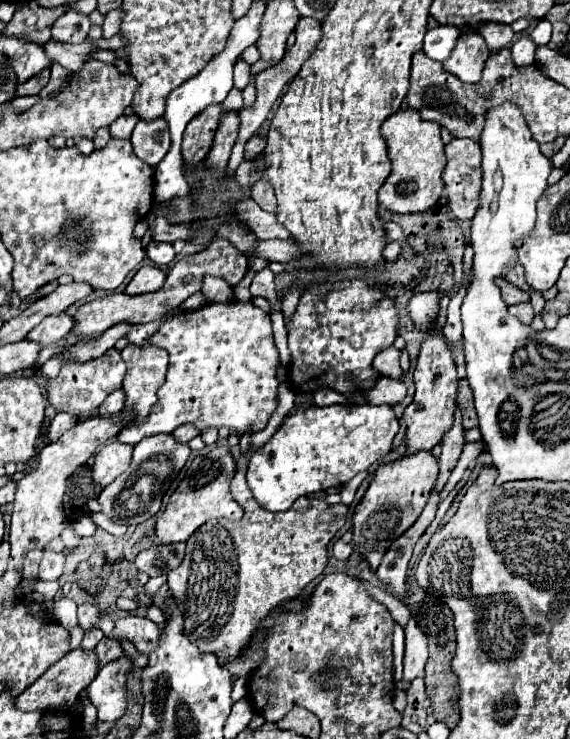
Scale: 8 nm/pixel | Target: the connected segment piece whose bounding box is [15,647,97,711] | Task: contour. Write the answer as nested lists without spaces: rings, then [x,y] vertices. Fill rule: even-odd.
[[[81,647],[75,651],[69,651],[61,661],[51,665],[33,685],[29,685],[17,699],[15,707],[19,711],[37,711],[37,709],[69,709],[75,701],[81,689],[89,687],[91,679],[97,675],[97,659],[93,651],[83,651]]]

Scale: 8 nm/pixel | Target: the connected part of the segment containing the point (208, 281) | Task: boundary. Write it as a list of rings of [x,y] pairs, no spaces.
[[[205,277],[203,279],[203,287],[201,287],[201,293],[211,301],[219,301],[219,303],[225,303],[229,299],[233,299],[233,289],[223,281],[223,279],[215,279],[215,277]]]

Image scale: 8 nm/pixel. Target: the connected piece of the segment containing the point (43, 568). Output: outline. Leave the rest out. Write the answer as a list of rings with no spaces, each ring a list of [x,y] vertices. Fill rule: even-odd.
[[[43,551],[43,559],[39,565],[39,579],[41,581],[53,581],[59,579],[63,573],[63,565],[65,565],[65,555],[57,553],[57,551]]]

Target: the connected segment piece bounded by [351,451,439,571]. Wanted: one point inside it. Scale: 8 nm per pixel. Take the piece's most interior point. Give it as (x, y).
(399, 490)

